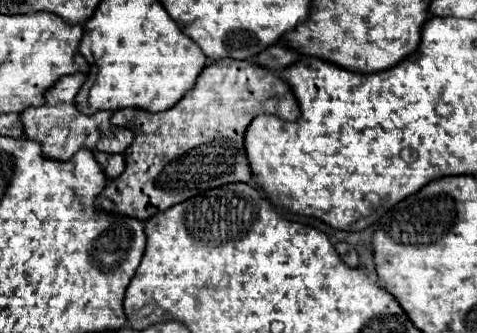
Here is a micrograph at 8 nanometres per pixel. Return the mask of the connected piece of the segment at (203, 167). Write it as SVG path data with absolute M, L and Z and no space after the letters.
M223 58L209 64L197 78L195 88L179 104L163 112L147 112L141 108L123 108L113 112L115 126L127 128L135 134L135 140L125 150L125 172L119 178L107 182L99 194L99 208L113 214L127 214L139 220L147 220L157 212L163 212L191 196L197 196L209 188L225 186L231 182L251 182L251 166L245 152L245 132L251 120L259 114L275 114L283 120L297 120L301 116L299 102L291 86L273 70L257 66L253 60Z

